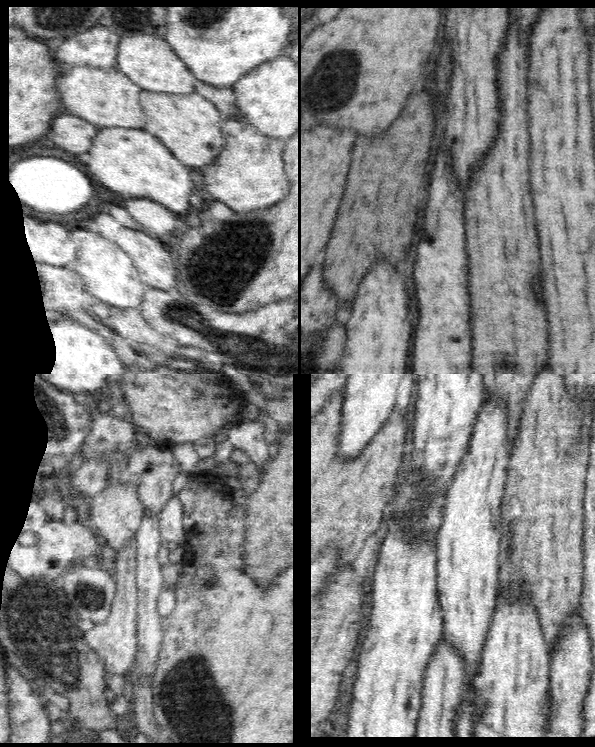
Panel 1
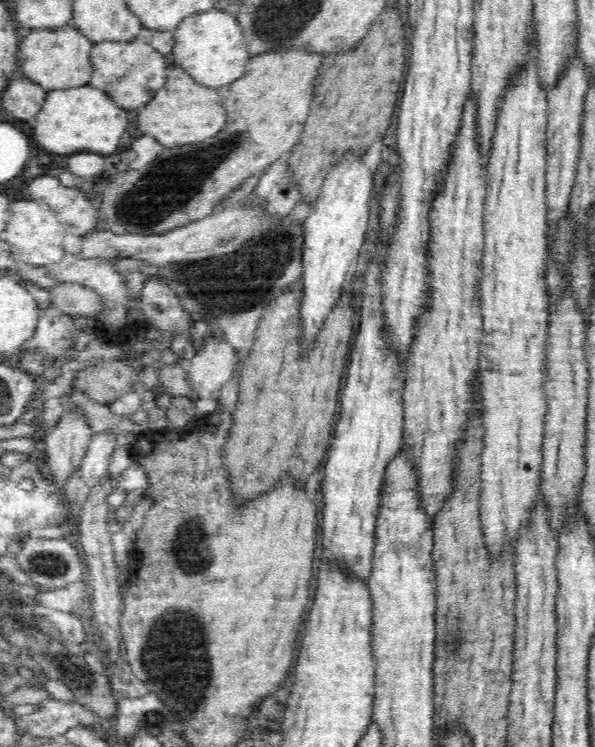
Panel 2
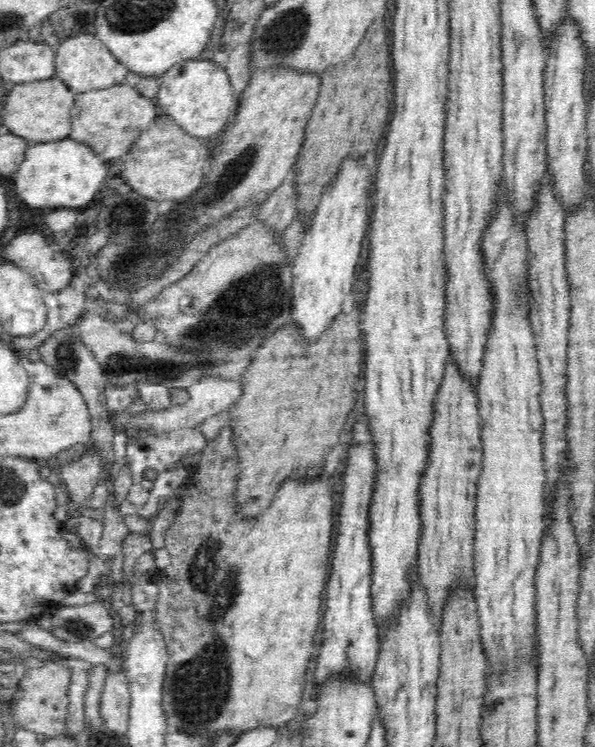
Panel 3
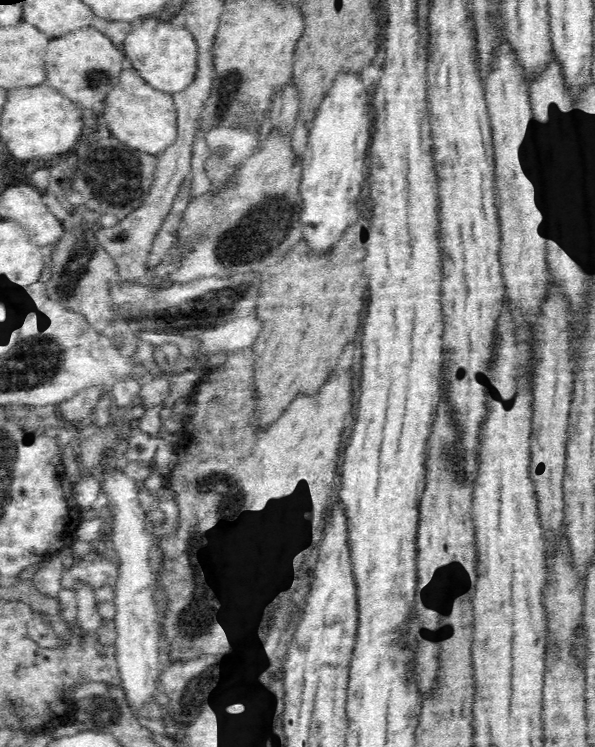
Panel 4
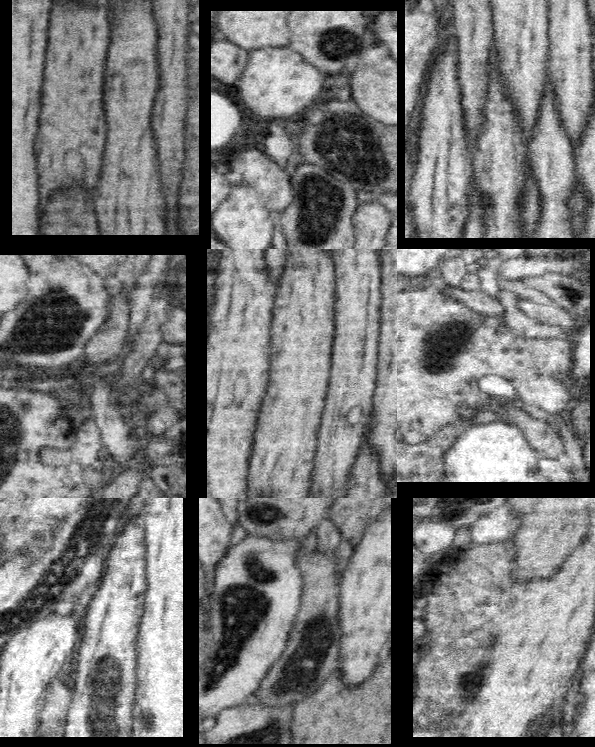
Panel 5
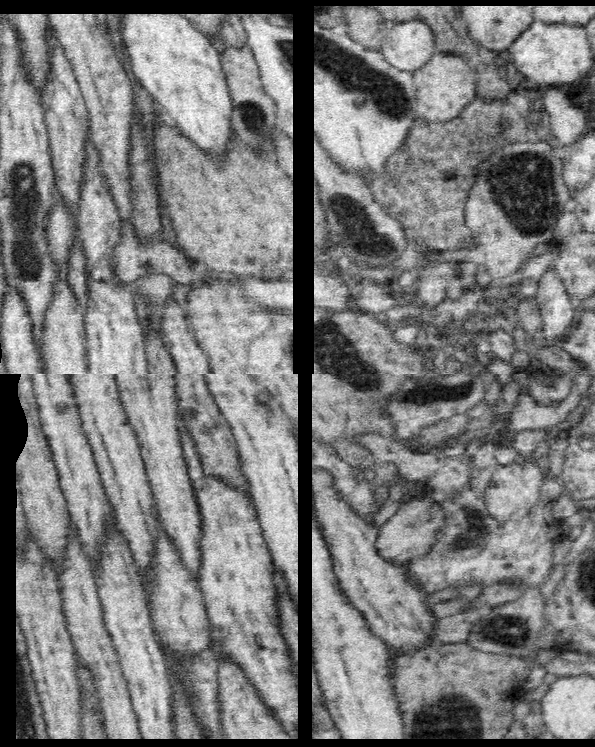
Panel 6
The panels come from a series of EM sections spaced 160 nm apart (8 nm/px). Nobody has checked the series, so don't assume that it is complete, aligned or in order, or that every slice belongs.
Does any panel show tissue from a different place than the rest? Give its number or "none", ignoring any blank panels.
none

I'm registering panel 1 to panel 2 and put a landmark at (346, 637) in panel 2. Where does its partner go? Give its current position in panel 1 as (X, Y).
(405, 653)

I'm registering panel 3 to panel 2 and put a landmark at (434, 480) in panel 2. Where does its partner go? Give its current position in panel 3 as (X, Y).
(440, 514)

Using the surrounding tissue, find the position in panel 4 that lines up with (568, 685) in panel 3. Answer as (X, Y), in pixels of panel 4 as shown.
(570, 638)

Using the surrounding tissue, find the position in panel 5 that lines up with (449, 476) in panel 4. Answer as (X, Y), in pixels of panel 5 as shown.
(274, 455)

